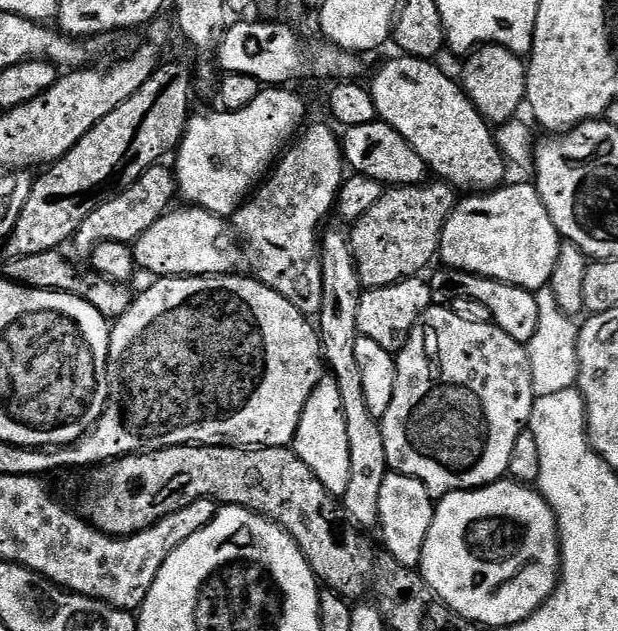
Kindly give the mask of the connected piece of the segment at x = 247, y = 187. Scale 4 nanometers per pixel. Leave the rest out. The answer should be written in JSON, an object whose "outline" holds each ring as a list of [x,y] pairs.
{"outline":[[[270,85],[259,90],[252,105],[244,105],[244,109],[239,111],[214,109],[211,115],[191,114],[182,141],[176,148],[178,160],[172,163],[177,194],[181,198],[183,195],[186,198],[183,200],[187,204],[202,207],[213,215],[233,216],[247,196],[259,186],[263,176],[275,166],[276,160],[283,154],[287,144],[303,130],[307,122],[305,101],[290,90],[294,89],[287,89],[282,85]]]}

